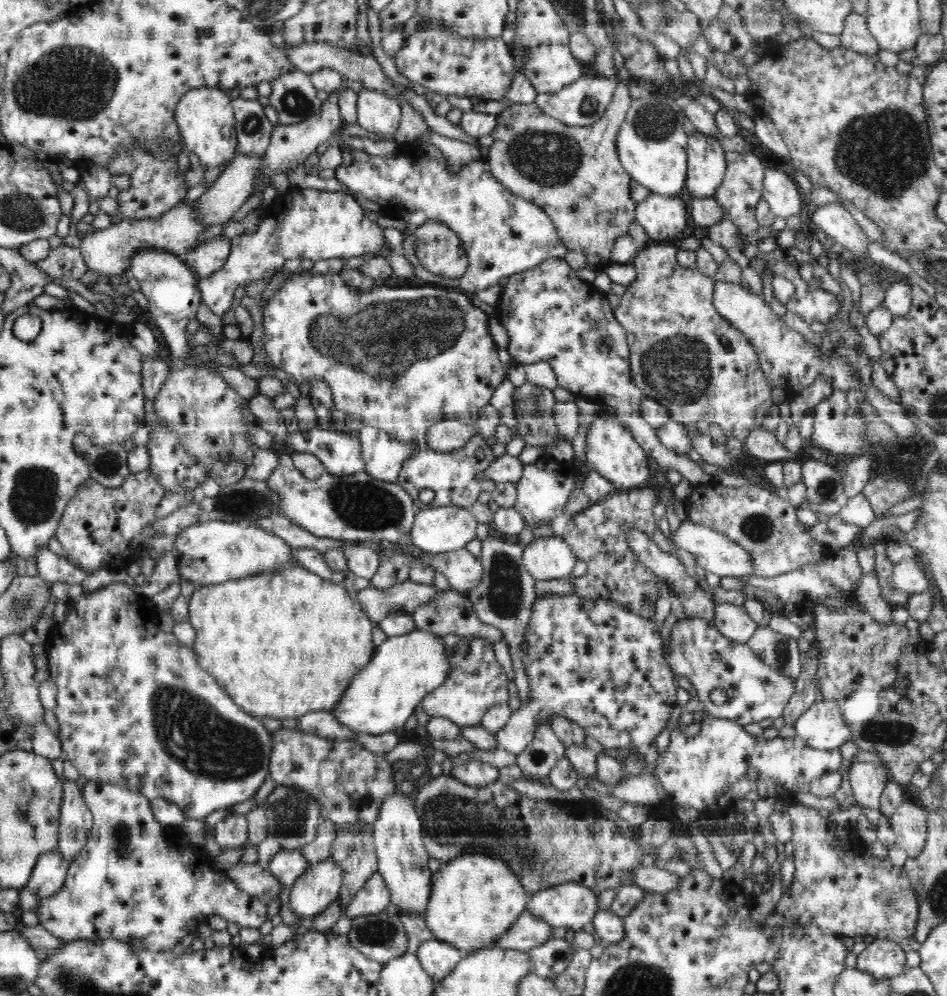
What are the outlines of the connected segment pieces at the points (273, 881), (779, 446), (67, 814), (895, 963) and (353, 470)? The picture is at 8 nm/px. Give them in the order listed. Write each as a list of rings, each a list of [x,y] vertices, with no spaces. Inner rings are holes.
[[[257,862],[235,864],[225,872],[225,876],[232,880],[238,889],[242,889],[266,904],[276,897],[279,898],[280,886],[283,885]]]
[[[762,426],[754,428],[744,442],[743,452],[761,460],[763,463],[797,461],[799,452],[790,452],[783,443],[776,438],[774,432],[764,429]]]
[[[74,780],[63,784],[63,802],[58,828],[58,848],[64,860],[71,863],[88,842],[88,834],[93,829],[93,816],[84,801],[82,791]]]
[[[875,939],[858,955],[856,969],[871,973],[874,978],[891,980],[908,970],[905,951],[896,942]]]
[[[318,424],[307,431],[295,431],[286,438],[290,448],[297,452],[312,454],[326,467],[329,474],[336,477],[348,477],[365,470],[365,463],[361,456],[360,439],[357,432],[324,430]]]

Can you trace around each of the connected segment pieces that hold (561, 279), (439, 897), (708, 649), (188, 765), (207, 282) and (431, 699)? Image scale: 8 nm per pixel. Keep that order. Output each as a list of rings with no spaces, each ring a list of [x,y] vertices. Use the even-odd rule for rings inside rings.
[[[550,258],[530,270],[508,277],[507,284],[500,292],[495,315],[507,330],[507,351],[516,364],[530,364],[534,361],[550,362],[558,387],[569,390],[576,397],[591,397],[596,404],[606,406],[612,414],[626,420],[633,437],[644,450],[646,457],[654,459],[664,471],[676,470],[692,486],[714,483],[715,478],[705,472],[700,464],[663,446],[655,430],[642,419],[640,400],[643,394],[632,380],[627,331],[616,320],[606,294],[594,287],[593,283],[582,281],[564,259]]]
[[[464,854],[452,860],[442,862],[440,870],[432,874],[432,892],[428,898],[428,908],[424,914],[426,925],[432,931],[433,938],[456,949],[466,950],[466,954],[480,949],[495,947],[495,943],[512,929],[516,918],[526,911],[530,895],[524,890],[519,878],[510,870],[506,862],[492,854]]]
[[[686,615],[684,619],[676,621],[671,640],[664,642],[664,657],[668,657],[675,677],[686,677],[693,684],[705,712],[716,718],[736,721],[742,726],[760,722],[764,718],[780,718],[795,691],[794,680],[782,676],[782,672],[762,662],[747,644],[726,638],[713,624],[695,616]],[[666,646],[671,646],[668,656]],[[714,688],[726,691],[727,700],[722,705],[714,705],[710,699],[710,692]]]
[[[116,582],[96,590],[95,593],[76,592],[73,599],[66,603],[67,613],[60,627],[60,636],[46,644],[50,678],[58,687],[55,714],[60,732],[58,738],[63,756],[77,768],[80,775],[88,781],[112,783],[140,793],[149,800],[166,799],[179,806],[187,818],[204,820],[214,810],[233,807],[238,802],[253,798],[268,778],[270,772],[270,754],[272,754],[272,732],[268,731],[260,718],[246,712],[237,705],[230,695],[220,686],[208,671],[200,668],[195,651],[177,641],[174,633],[160,629],[161,610],[148,597],[138,596],[137,593],[122,582]]]
[[[312,188],[302,190],[292,198],[292,204],[280,208],[275,213],[270,224],[265,224],[256,229],[254,234],[252,230],[248,230],[247,233],[243,233],[231,240],[232,248],[226,264],[220,270],[215,271],[214,274],[210,274],[206,278],[200,277],[198,285],[201,292],[201,300],[220,318],[232,306],[234,291],[238,286],[254,284],[258,280],[275,277],[283,271],[284,261],[308,259],[320,262],[334,258],[348,260],[350,258],[364,257],[365,255],[374,255],[377,251],[390,248],[390,245],[385,242],[383,229],[378,227],[376,221],[373,222],[368,219],[364,213],[364,209],[356,198],[348,192],[330,192]]]
[[[484,638],[470,640],[469,651],[463,656],[454,653],[448,656],[450,674],[442,686],[428,692],[420,702],[419,708],[434,718],[449,718],[457,726],[474,727],[481,724],[481,719],[488,709],[497,704],[508,703],[508,678],[504,669],[494,657],[492,645]]]

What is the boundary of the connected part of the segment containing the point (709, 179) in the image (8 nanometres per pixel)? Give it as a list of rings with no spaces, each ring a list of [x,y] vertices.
[[[695,130],[688,135],[686,155],[686,190],[696,198],[714,197],[726,174],[724,148],[718,139]]]

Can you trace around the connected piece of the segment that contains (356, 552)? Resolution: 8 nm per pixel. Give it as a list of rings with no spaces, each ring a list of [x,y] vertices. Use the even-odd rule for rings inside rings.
[[[370,541],[346,543],[342,548],[346,555],[347,568],[356,576],[370,579],[378,570],[380,555],[369,548]]]

